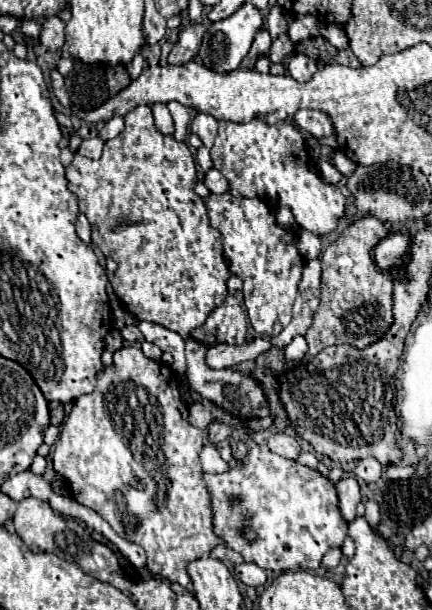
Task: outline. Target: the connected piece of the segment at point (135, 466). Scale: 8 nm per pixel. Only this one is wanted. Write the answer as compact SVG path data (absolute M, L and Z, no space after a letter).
M120 348L114 352L114 364L98 374L98 384L92 394L78 398L66 416L60 440L54 444L54 470L70 482L74 498L98 512L122 538L140 544L148 554L146 568L168 582L188 586L190 576L186 566L222 542L212 530L214 512L210 492L202 478L200 450L206 442L206 432L194 428L188 421L188 406L182 401L174 372L156 360L142 354L140 348Z

